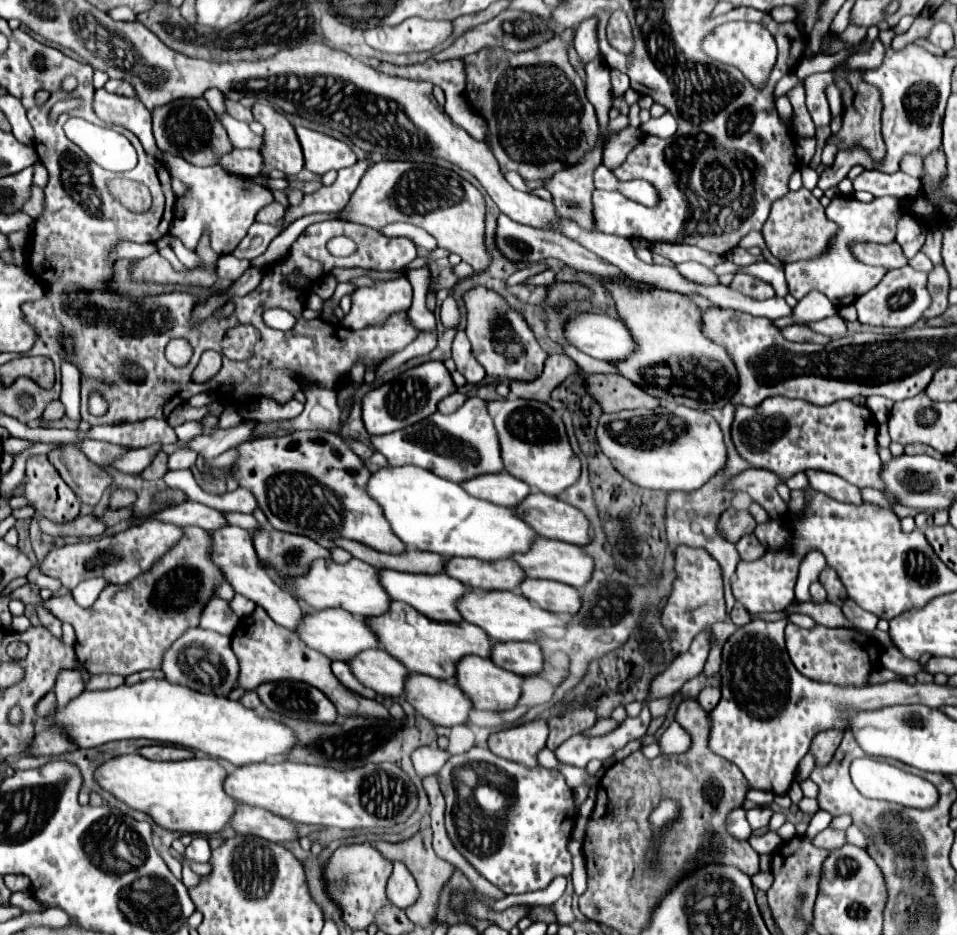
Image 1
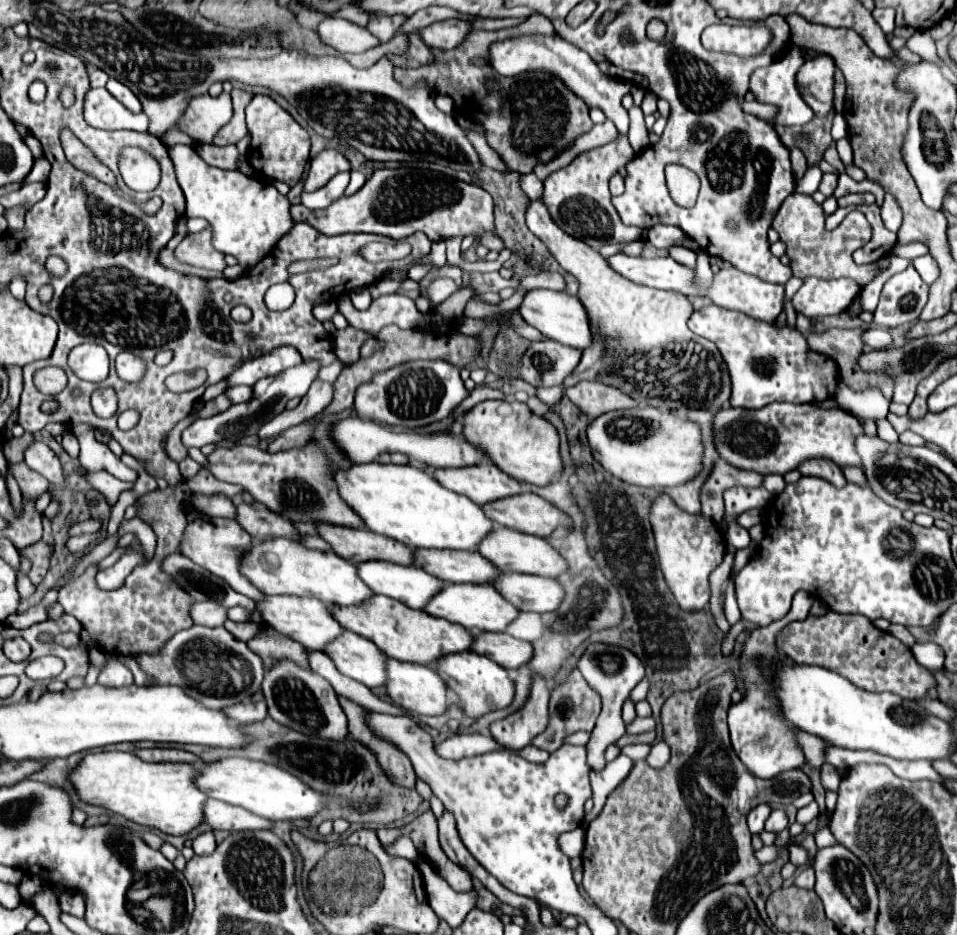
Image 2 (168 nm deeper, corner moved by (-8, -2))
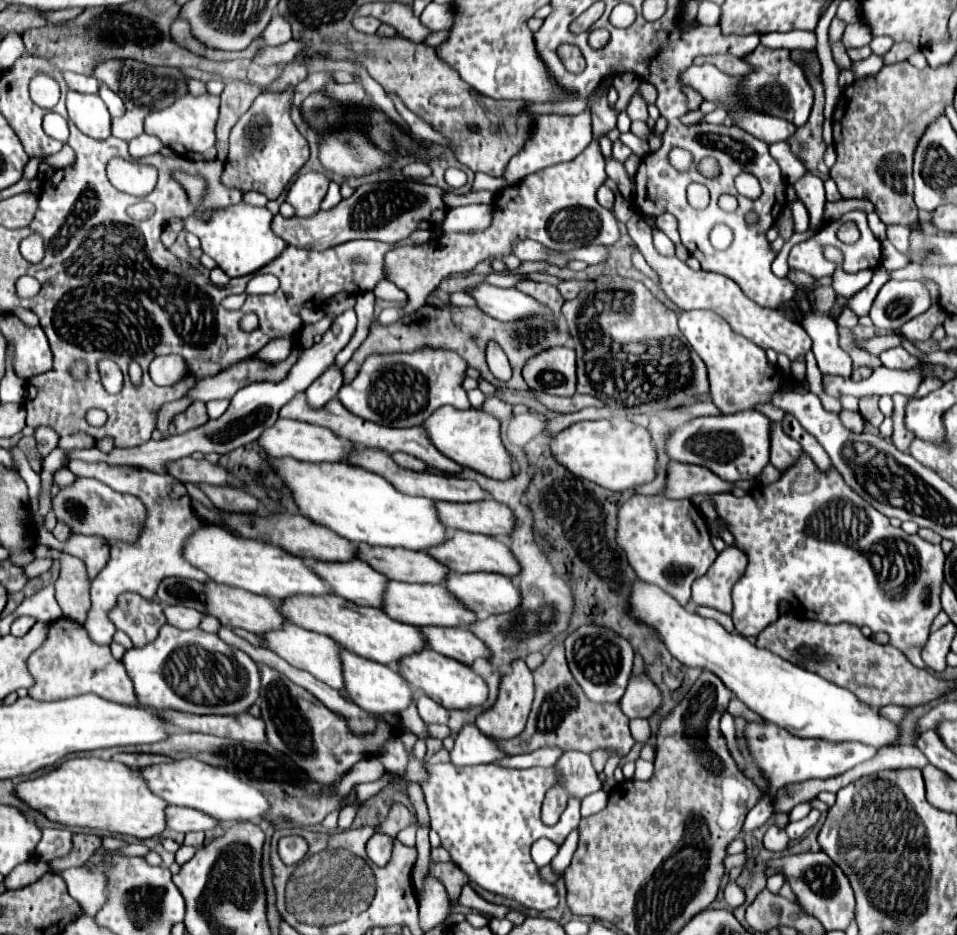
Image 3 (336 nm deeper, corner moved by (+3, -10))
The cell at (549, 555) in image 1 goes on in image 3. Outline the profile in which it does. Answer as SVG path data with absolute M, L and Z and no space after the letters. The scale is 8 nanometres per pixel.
M453 531L447 543L441 543L441 547L431 547L429 555L437 557L439 563L445 563L449 571L455 571L455 573L491 571L491 573L501 573L507 577L513 577L519 573L519 563L503 541L495 537L487 537L487 535L471 535L467 531Z

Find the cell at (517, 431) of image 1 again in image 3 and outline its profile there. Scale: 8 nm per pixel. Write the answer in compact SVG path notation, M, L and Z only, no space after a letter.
M439 407L427 421L425 431L429 431L429 439L433 445L455 463L481 471L491 479L509 479L511 477L511 455L501 443L499 437L499 419L489 415L483 409L467 409L459 411L455 407Z

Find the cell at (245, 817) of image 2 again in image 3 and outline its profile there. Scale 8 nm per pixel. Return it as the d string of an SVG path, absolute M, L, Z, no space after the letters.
M167 807L165 823L167 823L167 829L181 831L181 833L207 831L217 825L217 821L213 817L209 817L197 809L189 809L189 807Z

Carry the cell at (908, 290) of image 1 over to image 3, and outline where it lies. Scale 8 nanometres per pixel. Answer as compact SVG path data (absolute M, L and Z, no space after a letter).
M887 281L877 295L869 317L879 329L899 331L903 323L925 313L931 305L931 295L921 281Z

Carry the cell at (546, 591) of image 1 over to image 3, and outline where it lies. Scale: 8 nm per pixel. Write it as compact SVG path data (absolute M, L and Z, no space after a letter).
M449 573L445 587L473 613L507 613L519 607L519 589L497 573Z

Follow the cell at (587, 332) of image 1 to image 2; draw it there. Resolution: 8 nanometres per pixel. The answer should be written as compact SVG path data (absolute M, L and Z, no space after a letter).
M534 289L534 291L526 293L526 297L520 305L520 313L528 325L536 327L540 333L544 333L552 341L558 341L562 345L576 347L582 351L592 345L592 335L590 335L592 325L588 323L588 313L584 311L584 305L578 301L578 297L570 297L560 291Z

